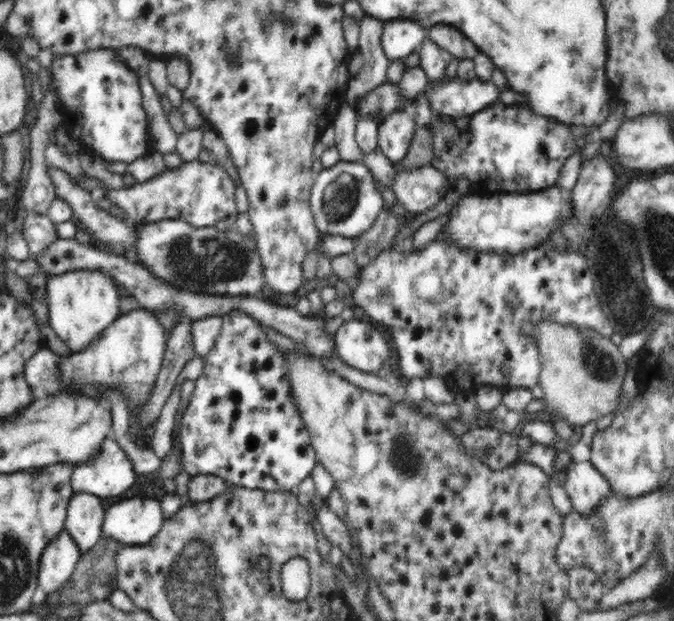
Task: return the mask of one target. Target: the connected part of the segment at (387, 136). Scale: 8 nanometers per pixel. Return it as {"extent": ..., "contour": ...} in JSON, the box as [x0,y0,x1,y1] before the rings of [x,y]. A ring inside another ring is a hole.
{"extent":[377,110,416,163],"contour":[[[400,110],[388,114],[379,124],[377,148],[390,161],[399,163],[408,152],[416,128],[412,112]]]}

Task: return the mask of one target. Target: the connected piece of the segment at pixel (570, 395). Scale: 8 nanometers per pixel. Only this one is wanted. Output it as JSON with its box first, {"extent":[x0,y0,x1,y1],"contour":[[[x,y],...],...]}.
{"extent":[525,321,630,427],"contour":[[[552,321],[525,325],[539,356],[537,383],[542,387],[547,410],[581,427],[591,420],[618,410],[620,389],[630,368],[622,353],[610,339],[591,327]]]}

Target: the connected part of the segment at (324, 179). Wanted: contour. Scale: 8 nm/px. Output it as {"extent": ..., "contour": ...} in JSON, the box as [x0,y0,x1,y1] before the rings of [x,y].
{"extent":[309,160,387,238],"contour":[[[341,160],[332,168],[316,174],[309,202],[316,226],[322,234],[355,238],[372,228],[378,215],[387,208],[375,181],[369,168],[360,161]]]}

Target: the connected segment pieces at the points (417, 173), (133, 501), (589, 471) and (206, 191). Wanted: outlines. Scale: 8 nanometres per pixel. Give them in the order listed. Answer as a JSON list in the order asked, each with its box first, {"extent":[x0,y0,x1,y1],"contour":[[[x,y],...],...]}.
[{"extent":[390,164,448,213],"contour":[[[428,164],[412,169],[400,166],[394,174],[390,189],[396,194],[401,210],[421,213],[442,201],[448,186],[448,182],[444,180],[444,173]]]},{"extent":[102,497,164,546],"contour":[[[136,497],[123,500],[120,504],[114,503],[105,510],[104,522],[102,522],[102,538],[115,540],[124,546],[137,546],[150,543],[164,522],[160,501],[152,498]]]},{"extent":[564,461,611,511],"contour":[[[591,461],[571,462],[565,466],[564,488],[570,497],[573,508],[590,511],[600,503],[604,495],[611,493],[610,483]]]},{"extent":[106,160,238,230],"contour":[[[199,160],[184,161],[180,166],[166,167],[160,174],[130,188],[106,190],[106,199],[122,208],[126,220],[135,226],[160,222],[164,219],[181,219],[195,227],[216,226],[220,230],[236,229],[238,208],[235,192],[237,183],[221,166]]]}]

